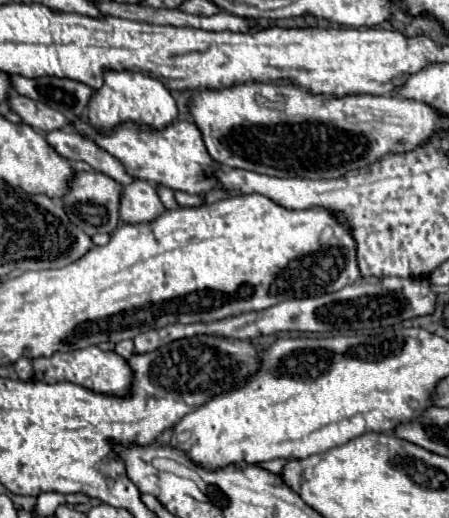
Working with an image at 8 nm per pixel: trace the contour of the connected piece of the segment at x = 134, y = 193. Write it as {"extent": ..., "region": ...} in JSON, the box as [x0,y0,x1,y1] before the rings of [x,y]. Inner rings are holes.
{"extent":[120,181,164,223],"region":[[[132,181],[130,185],[122,187],[120,219],[124,223],[152,221],[162,211],[164,205],[150,181]]]}

